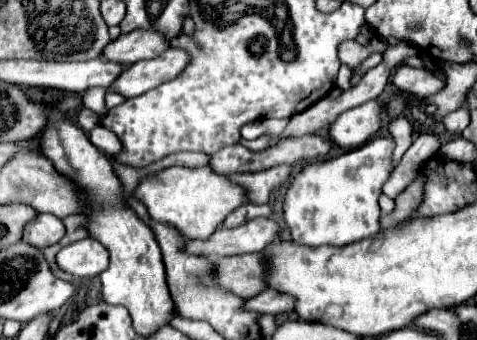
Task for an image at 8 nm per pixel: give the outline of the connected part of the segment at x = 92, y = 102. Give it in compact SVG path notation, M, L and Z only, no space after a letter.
M90 88L84 92L84 106L94 110L100 116L100 120L104 120L104 116L108 114L108 108L104 104L104 94L100 94L98 88Z

